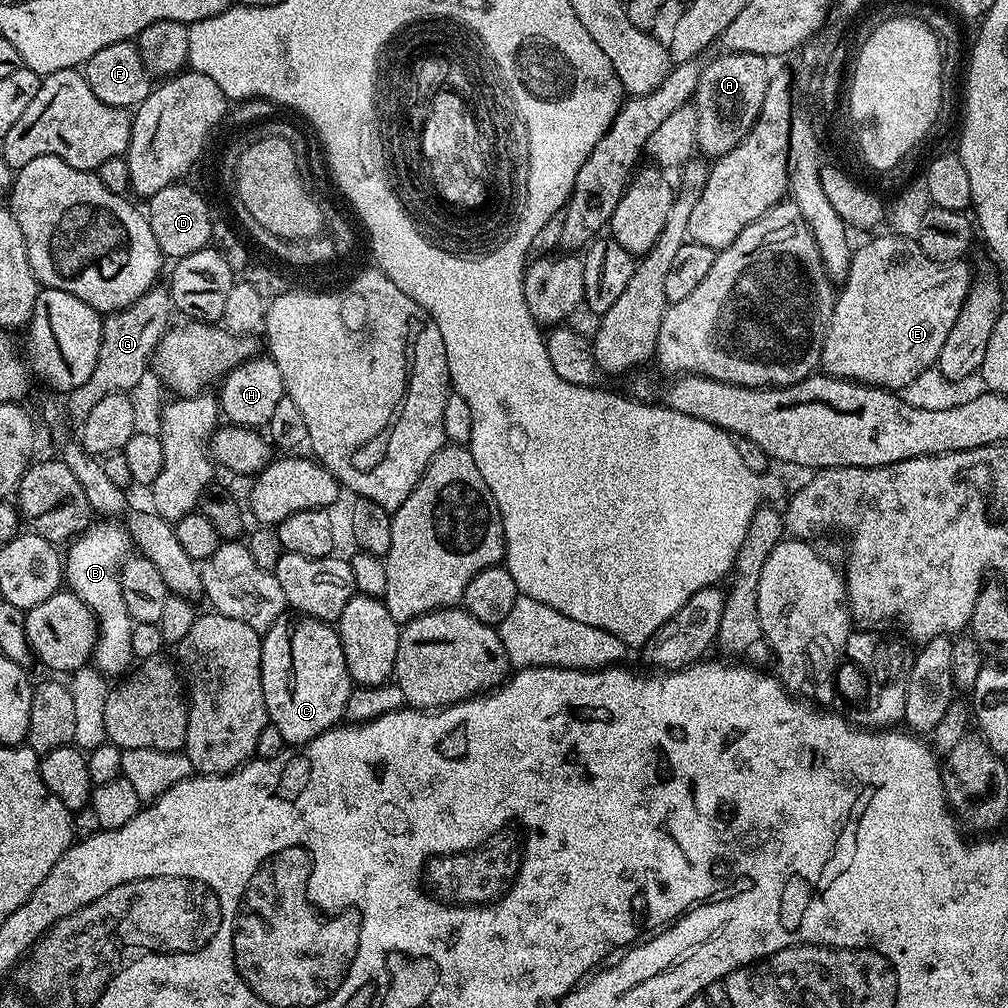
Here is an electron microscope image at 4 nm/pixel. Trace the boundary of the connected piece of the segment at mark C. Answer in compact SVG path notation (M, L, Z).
M285 614L273 622L260 642L262 662L262 694L266 698L269 725L278 728L285 745L303 746L309 744L318 734L337 727L344 720L346 698L350 698L354 681L346 666L346 654L342 654L340 633L327 620L299 615Z

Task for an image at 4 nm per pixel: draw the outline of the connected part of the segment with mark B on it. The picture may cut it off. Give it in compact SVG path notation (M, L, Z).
M100 518L88 525L79 536L67 545L64 561L64 579L67 587L96 615L98 631L94 668L105 677L120 678L133 667L130 636L134 623L126 610L126 598L120 585L120 568L133 551L134 545L127 527L112 518Z

